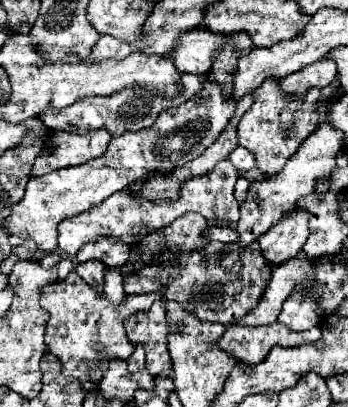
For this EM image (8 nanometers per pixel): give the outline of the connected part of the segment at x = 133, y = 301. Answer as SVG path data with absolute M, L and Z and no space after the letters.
M73 271L67 281L51 283L43 289L41 305L51 315L45 331L47 349L59 357L63 375L81 381L83 391L95 391L109 363L113 359L127 359L135 349L133 343L127 339L125 321L139 311L147 311L155 301L161 299L161 291L153 291L143 295L125 295L125 301L115 305L107 299L105 293L97 293L95 287L81 281Z

